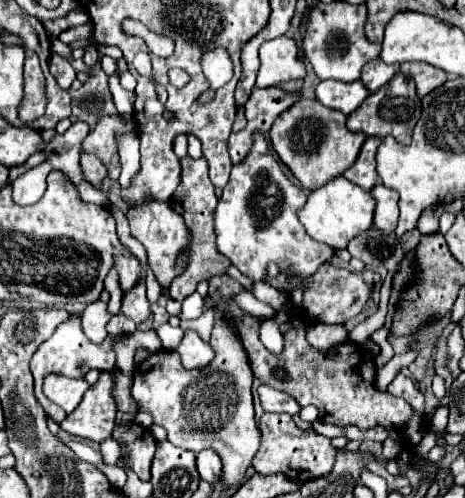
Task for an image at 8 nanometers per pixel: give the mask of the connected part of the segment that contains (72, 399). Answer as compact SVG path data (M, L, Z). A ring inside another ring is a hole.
M48 375L44 381L46 397L60 405L66 413L72 413L78 407L88 387L90 385L84 379L68 379L62 375Z

